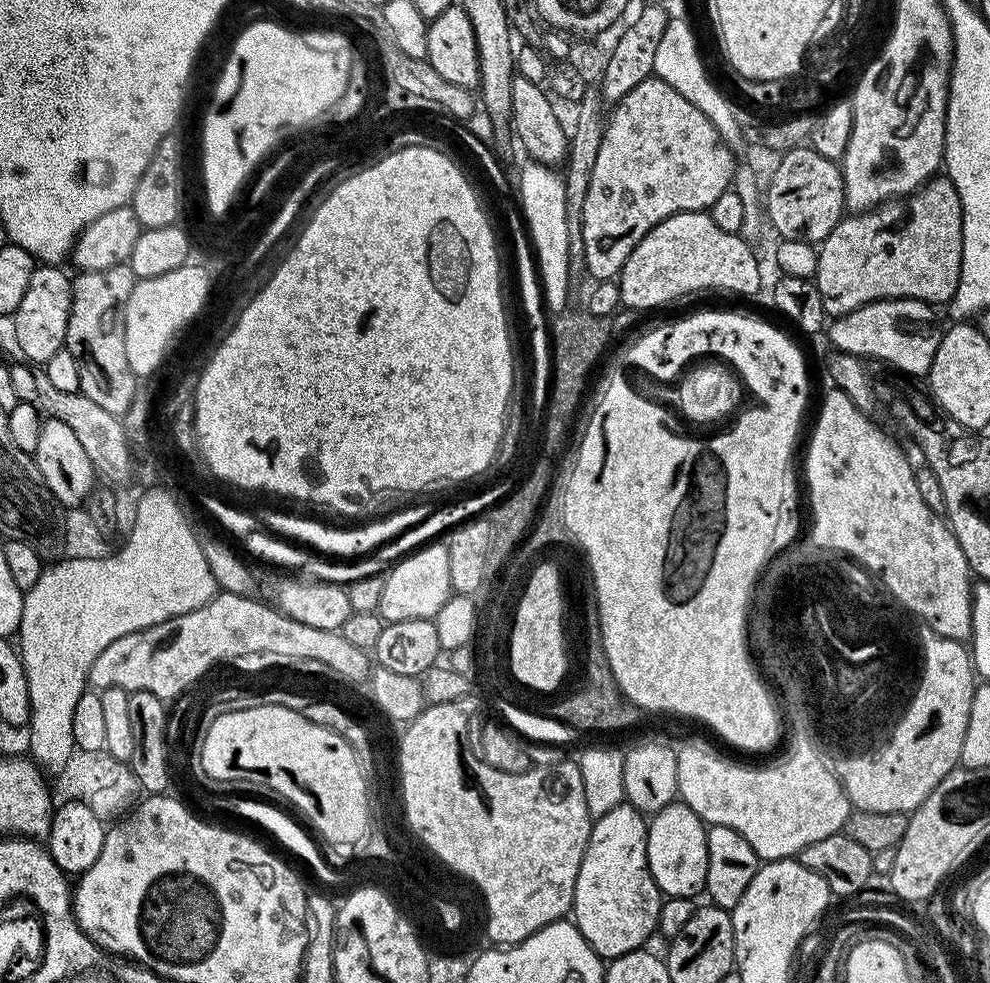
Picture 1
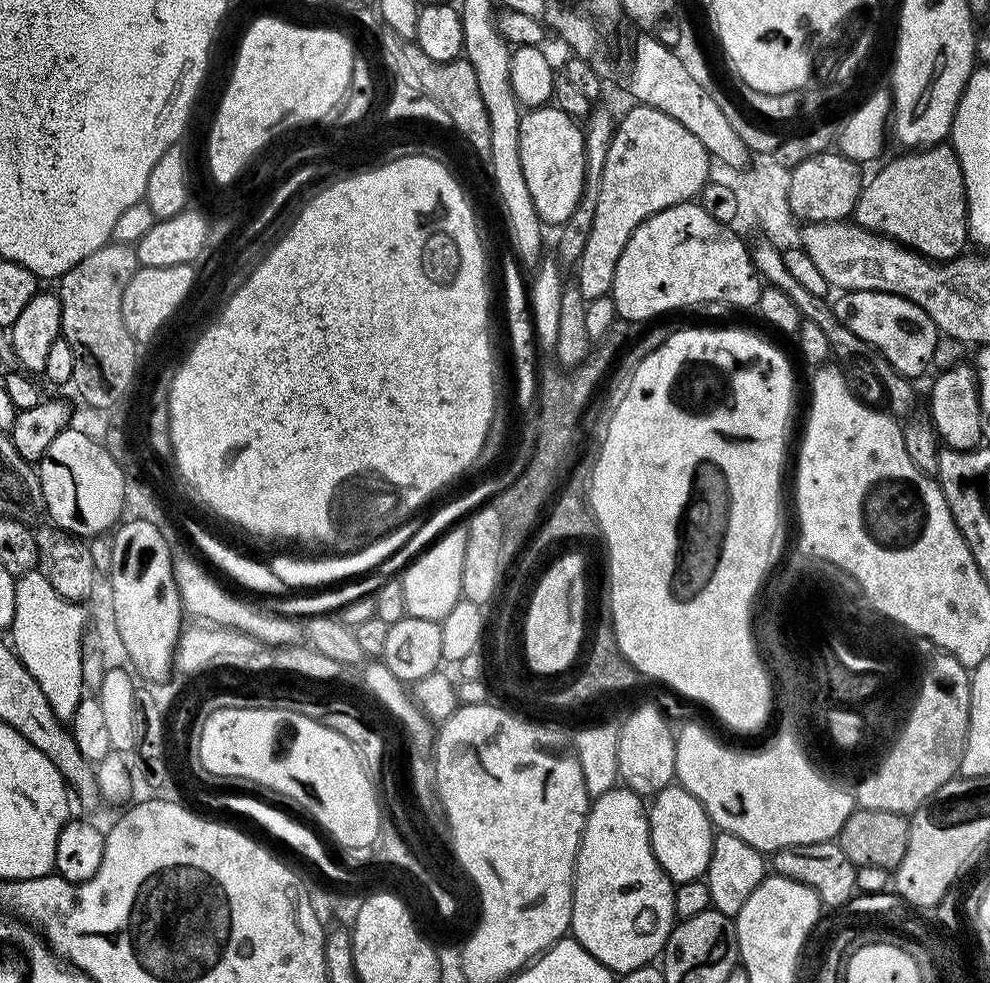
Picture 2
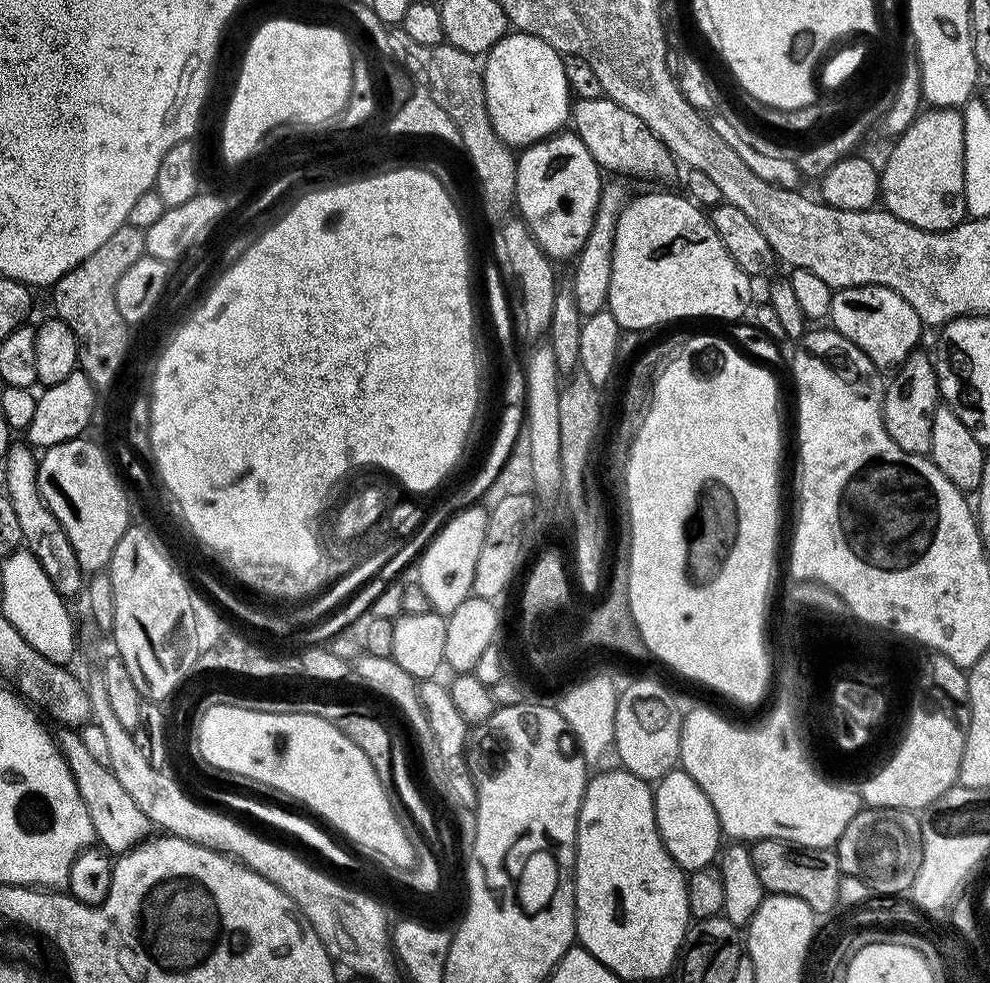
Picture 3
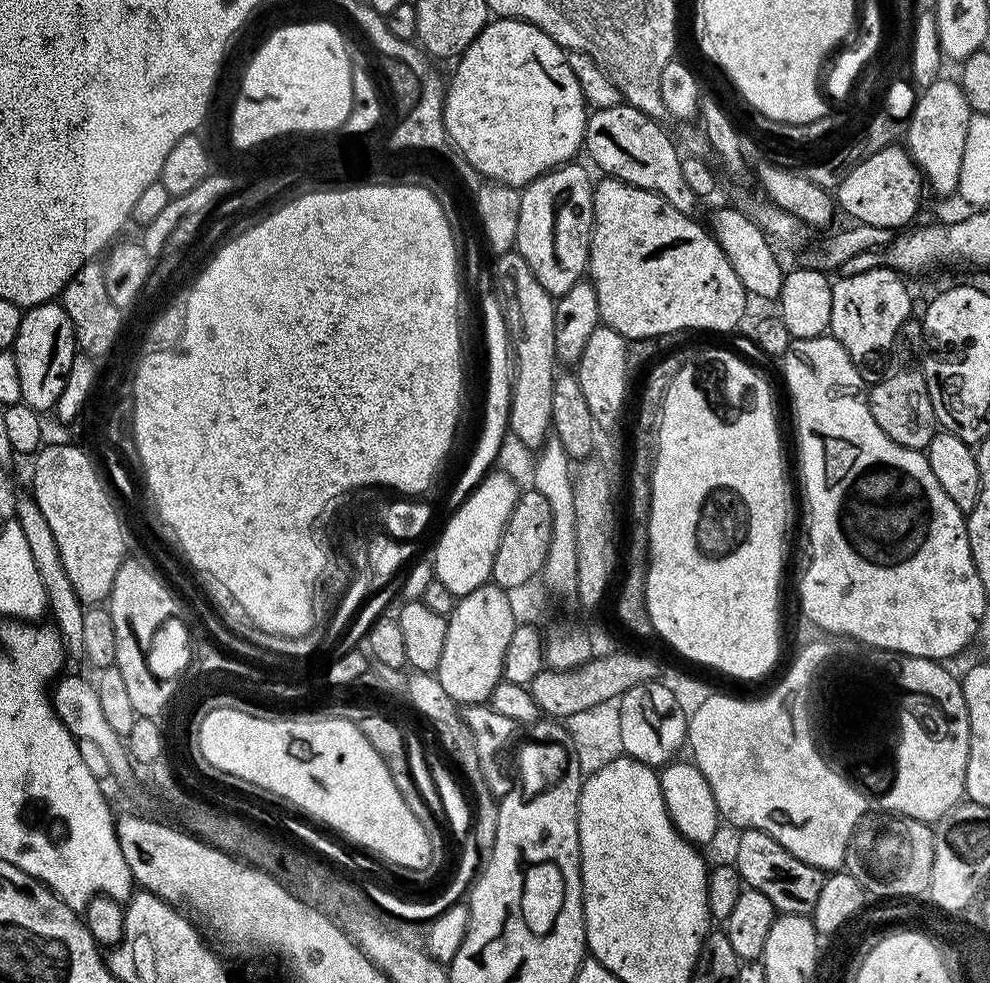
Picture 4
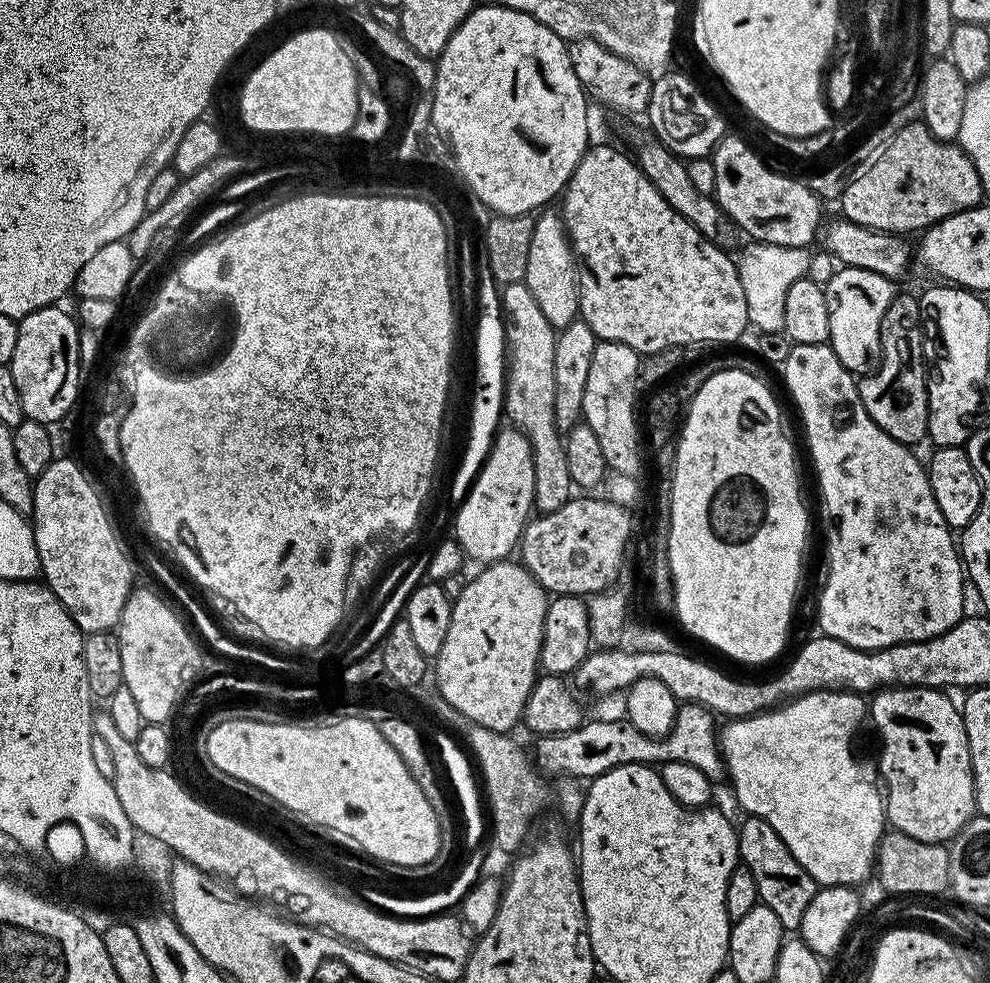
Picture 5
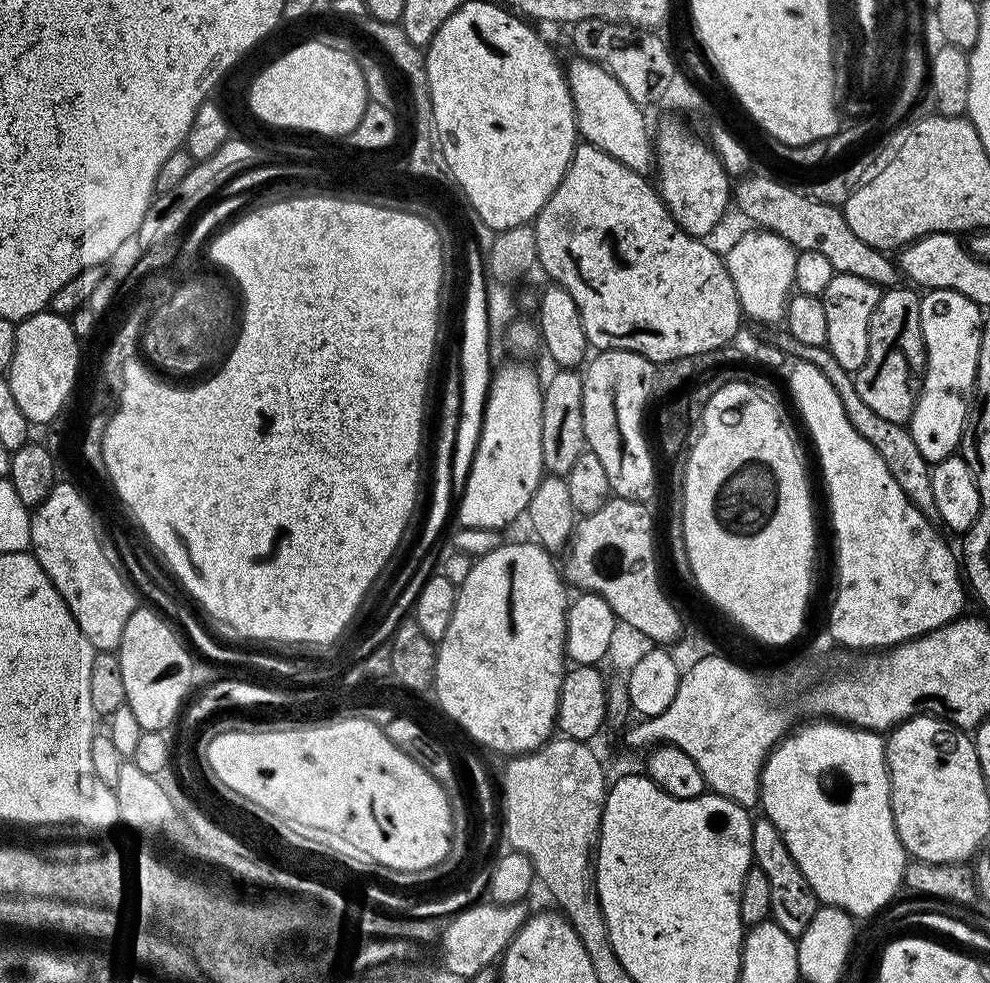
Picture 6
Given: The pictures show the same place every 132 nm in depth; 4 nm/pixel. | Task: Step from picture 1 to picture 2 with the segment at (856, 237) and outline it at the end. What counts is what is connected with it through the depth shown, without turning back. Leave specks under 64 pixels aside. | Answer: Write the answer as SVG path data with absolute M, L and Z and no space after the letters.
M947 143L931 145L927 148L909 151L904 156L896 156L881 172L867 177L860 189L860 197L854 213L855 223L867 232L889 236L891 240L905 244L929 260L952 260L969 247L968 234L968 196L964 193L964 175L958 162L958 154Z

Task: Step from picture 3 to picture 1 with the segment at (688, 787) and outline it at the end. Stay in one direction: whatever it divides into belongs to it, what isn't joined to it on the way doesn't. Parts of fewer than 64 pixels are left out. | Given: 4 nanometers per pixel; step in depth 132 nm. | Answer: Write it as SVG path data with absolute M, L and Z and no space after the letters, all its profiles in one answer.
M673 802L662 810L651 813L648 820L648 845L646 858L648 869L656 885L665 897L699 897L705 891L706 870L708 869L708 828L700 815L690 805Z

